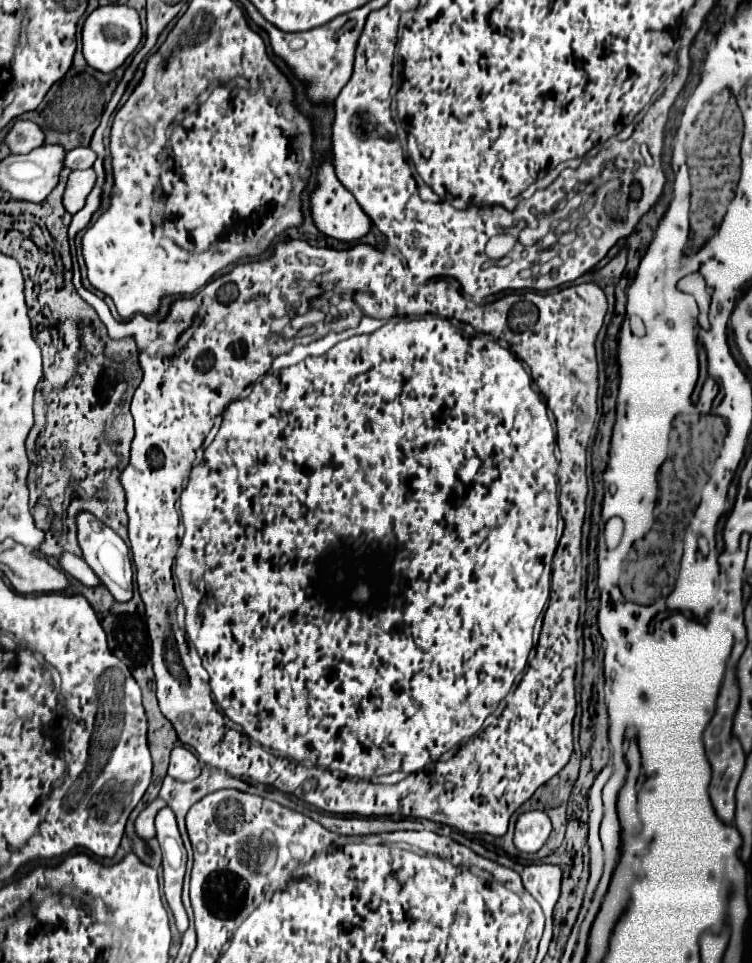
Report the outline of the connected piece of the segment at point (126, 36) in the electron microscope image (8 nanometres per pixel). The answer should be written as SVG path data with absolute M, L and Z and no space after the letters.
M107 4L91 12L83 24L83 54L91 68L101 70L105 74L115 72L119 66L125 64L125 60L135 52L143 36L139 14L121 4Z

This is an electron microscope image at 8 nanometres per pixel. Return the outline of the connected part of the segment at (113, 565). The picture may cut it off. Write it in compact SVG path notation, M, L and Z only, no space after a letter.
M81 512L77 516L77 536L79 536L79 546L83 550L83 558L89 564L89 568L99 576L99 580L113 594L115 600L129 602L133 598L133 564L129 558L127 544L109 526L101 524L89 512Z

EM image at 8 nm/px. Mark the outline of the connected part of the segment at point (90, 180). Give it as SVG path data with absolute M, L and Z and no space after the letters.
M89 168L89 170L73 170L69 174L67 190L65 190L65 196L63 196L65 210L71 212L71 214L79 212L85 206L85 200L91 194L95 182L97 182L97 174L95 174L93 168Z

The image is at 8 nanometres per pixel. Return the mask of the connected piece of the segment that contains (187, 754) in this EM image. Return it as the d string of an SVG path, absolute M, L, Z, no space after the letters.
M183 746L175 748L171 752L171 764L169 764L169 776L177 780L193 780L201 774L199 760L195 754Z

